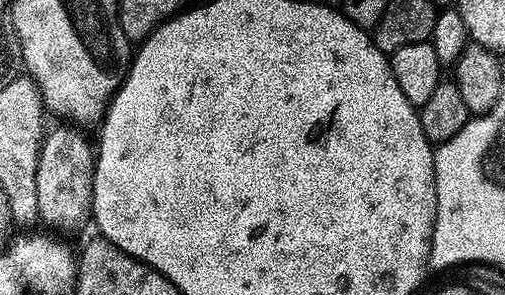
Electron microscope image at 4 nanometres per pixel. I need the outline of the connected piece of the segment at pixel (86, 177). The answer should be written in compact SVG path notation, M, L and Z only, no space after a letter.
M62 127L45 134L38 153L36 171L36 196L39 215L43 226L51 225L62 233L70 233L81 227L92 217L94 204L94 162L95 150L81 137L74 127Z

